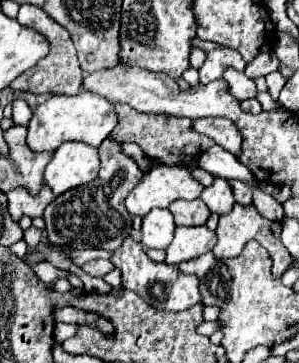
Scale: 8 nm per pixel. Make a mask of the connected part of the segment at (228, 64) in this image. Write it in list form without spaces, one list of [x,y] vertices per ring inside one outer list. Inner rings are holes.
[[[216,48],[216,50],[206,52],[206,62],[200,68],[200,84],[206,84],[206,80],[222,78],[222,72],[226,68],[234,68],[238,72],[244,72],[246,62],[232,48]]]

